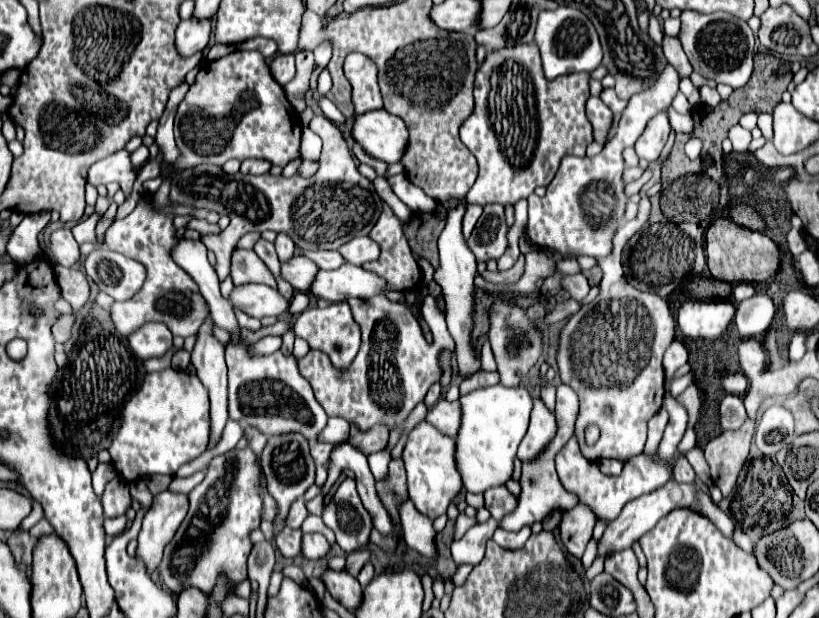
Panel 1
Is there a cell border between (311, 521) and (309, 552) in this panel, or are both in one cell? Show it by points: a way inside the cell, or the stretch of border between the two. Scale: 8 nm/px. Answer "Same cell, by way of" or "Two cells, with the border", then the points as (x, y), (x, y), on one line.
Two cells, with the border (304, 532), (323, 534), (326, 537), (326, 540), (328, 540), (328, 542), (332, 545)

